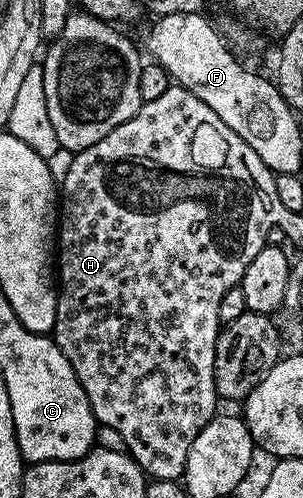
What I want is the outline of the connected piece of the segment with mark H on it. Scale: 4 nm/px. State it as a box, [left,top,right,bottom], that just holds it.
[52,83,282,481]

